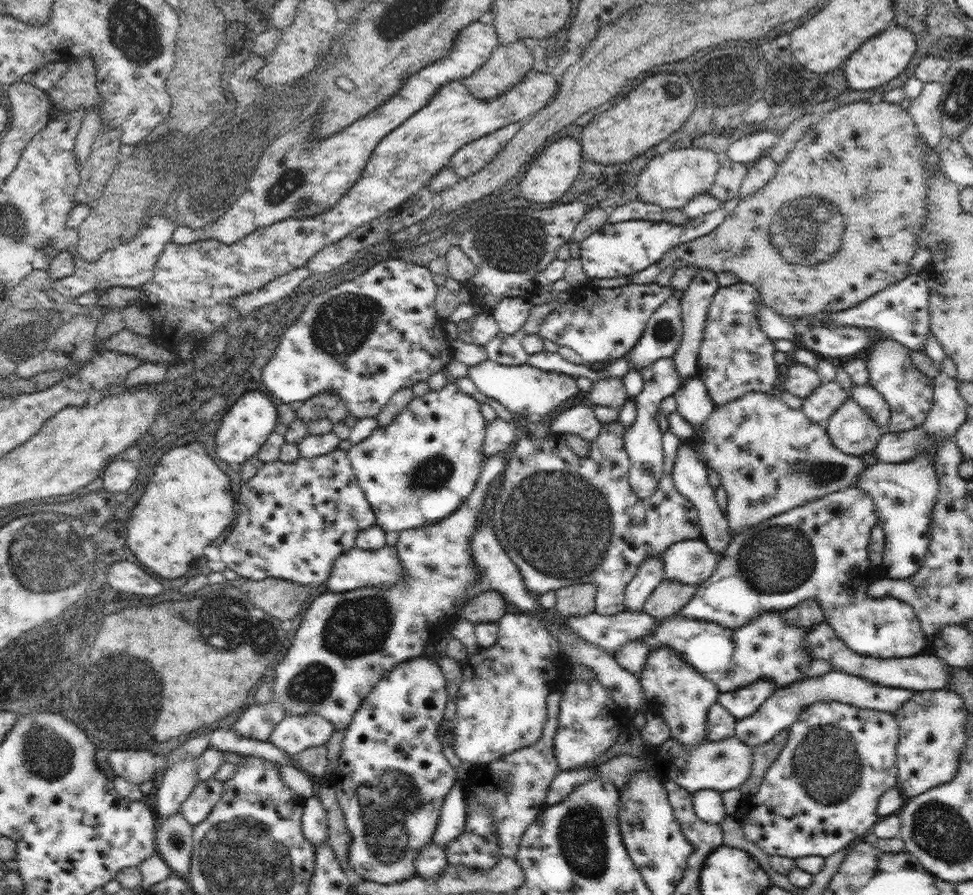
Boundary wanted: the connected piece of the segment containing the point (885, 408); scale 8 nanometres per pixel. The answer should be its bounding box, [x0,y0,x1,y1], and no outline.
[849,384,891,434]

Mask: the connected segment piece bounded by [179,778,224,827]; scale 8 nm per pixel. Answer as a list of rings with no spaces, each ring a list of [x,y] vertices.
[[[214,778],[198,781],[194,790],[181,804],[179,812],[192,825],[196,826],[208,818],[213,806],[220,800],[224,783]]]

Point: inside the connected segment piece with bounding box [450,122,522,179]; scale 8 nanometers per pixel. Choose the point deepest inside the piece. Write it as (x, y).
(472, 157)

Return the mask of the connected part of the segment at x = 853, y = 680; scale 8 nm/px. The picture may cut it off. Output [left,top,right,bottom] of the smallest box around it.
[735,671,913,747]

